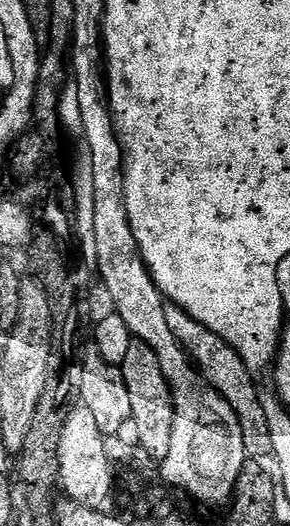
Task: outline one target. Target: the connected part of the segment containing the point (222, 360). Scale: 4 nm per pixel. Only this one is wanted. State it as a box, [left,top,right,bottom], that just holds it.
[164,303,272,460]

